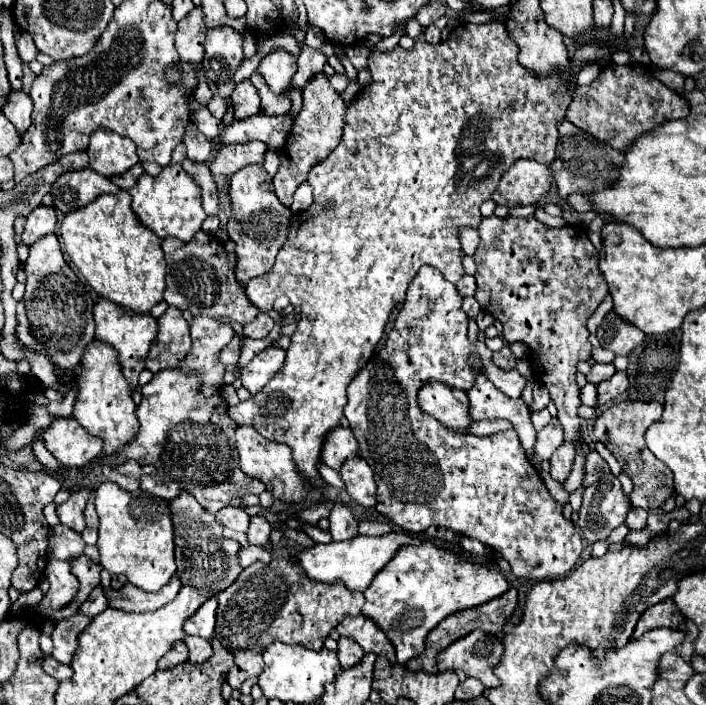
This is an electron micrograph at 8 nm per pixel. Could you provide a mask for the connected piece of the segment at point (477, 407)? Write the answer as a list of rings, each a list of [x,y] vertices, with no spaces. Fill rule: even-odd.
[[[483,373],[477,375],[475,385],[467,391],[469,397],[469,417],[473,421],[483,419],[507,419],[517,431],[523,449],[531,451],[535,445],[535,429],[531,423],[531,411],[523,399],[511,399],[501,393]]]

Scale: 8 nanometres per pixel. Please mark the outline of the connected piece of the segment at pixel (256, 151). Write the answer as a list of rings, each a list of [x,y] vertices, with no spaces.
[[[251,141],[251,143],[237,143],[237,145],[223,145],[216,148],[213,152],[213,159],[209,161],[211,165],[211,173],[215,177],[215,183],[227,185],[229,177],[245,167],[245,165],[263,165],[263,157],[265,157],[267,145],[259,143],[259,141]]]

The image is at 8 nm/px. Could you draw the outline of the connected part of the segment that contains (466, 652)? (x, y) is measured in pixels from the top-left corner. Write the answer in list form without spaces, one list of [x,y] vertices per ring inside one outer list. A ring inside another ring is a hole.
[[[475,629],[469,637],[455,641],[437,655],[437,667],[443,669],[461,669],[467,677],[479,679],[485,687],[497,687],[499,681],[493,675],[493,667],[503,655],[503,643],[499,637]]]

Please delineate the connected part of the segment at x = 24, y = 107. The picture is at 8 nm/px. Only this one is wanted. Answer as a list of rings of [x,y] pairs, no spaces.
[[[11,93],[7,105],[1,109],[1,113],[23,135],[31,125],[31,109],[33,109],[33,101],[27,93]]]

